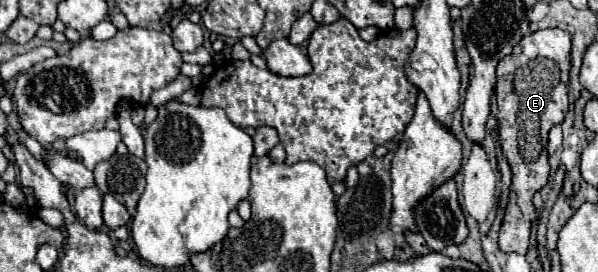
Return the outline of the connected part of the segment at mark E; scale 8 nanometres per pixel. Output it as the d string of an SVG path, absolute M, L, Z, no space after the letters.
M559 28L537 30L523 36L509 56L497 64L497 106L499 106L499 144L513 172L511 196L499 230L499 248L503 252L527 254L531 222L537 218L533 196L549 178L547 134L551 126L563 122L569 108L569 68L571 38Z

